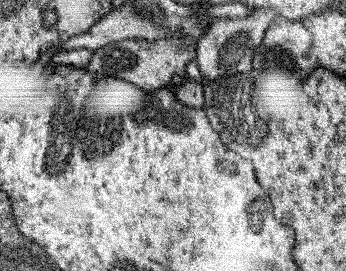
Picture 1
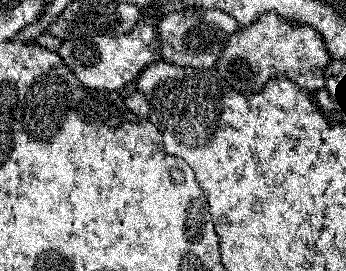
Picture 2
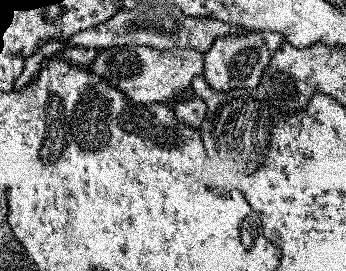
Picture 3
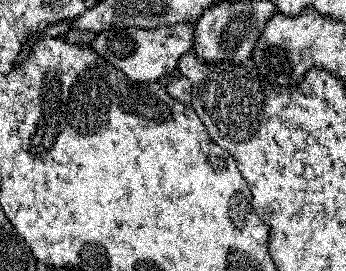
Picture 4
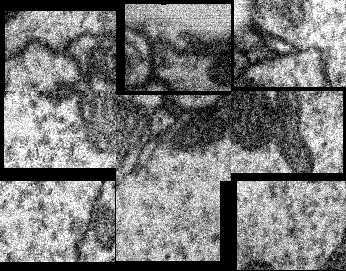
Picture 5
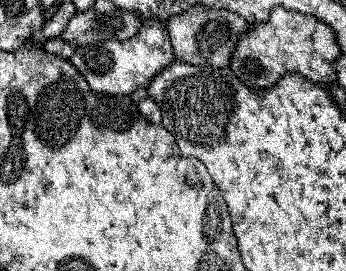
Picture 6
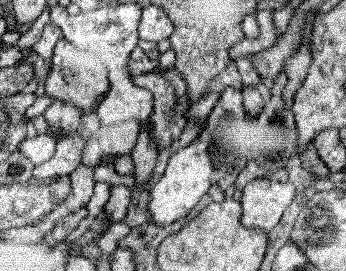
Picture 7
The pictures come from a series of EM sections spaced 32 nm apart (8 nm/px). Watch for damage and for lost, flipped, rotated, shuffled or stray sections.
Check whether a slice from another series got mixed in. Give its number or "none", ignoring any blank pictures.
7

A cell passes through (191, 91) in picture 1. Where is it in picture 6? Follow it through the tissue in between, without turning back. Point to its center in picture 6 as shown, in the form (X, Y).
(147, 106)

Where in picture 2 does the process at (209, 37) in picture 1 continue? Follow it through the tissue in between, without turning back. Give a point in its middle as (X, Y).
(193, 38)

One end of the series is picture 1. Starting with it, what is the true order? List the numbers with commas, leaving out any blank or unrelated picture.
1, 3, 4, 5, 2, 6

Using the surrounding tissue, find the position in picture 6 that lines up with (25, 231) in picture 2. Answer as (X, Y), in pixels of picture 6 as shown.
(45, 240)

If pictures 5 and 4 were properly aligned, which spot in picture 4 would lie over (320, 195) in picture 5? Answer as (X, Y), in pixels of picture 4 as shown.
(29, 175)

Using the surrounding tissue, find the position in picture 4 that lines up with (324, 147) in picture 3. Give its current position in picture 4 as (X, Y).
(313, 115)

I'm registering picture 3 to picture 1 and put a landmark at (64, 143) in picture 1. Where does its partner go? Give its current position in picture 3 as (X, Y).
(59, 135)

